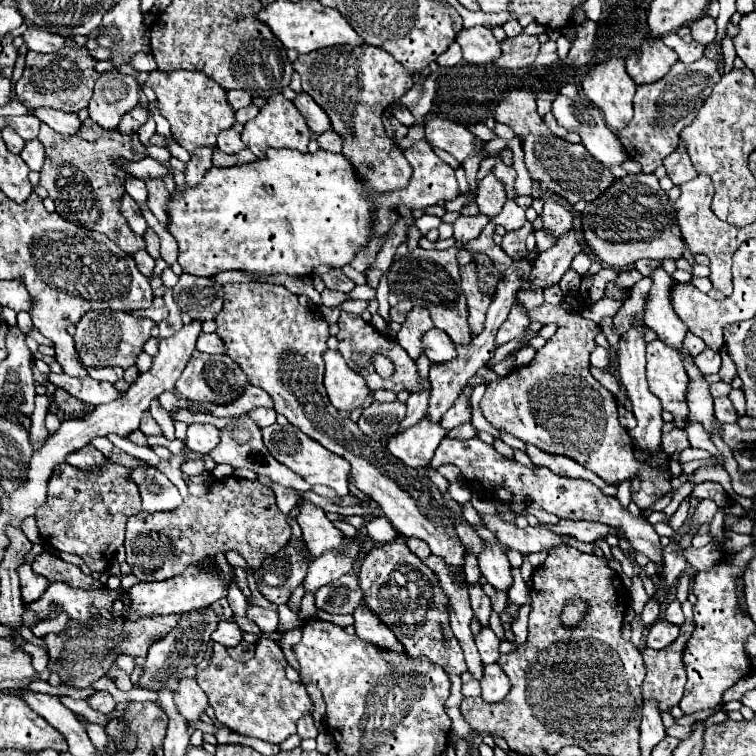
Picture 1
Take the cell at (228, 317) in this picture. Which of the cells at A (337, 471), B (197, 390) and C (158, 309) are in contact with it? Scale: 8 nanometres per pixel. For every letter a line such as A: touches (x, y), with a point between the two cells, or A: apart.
A: touches (324, 447)
B: touches (239, 365)
C: apart

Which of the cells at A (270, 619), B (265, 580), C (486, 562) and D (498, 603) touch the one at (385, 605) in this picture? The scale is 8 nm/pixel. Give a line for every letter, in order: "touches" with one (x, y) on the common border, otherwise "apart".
A: apart
B: apart
C: apart
D: apart

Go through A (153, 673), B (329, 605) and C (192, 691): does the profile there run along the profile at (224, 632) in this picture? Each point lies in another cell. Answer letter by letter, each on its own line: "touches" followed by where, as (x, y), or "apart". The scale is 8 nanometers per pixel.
A: touches (214, 629)
B: apart
C: apart

